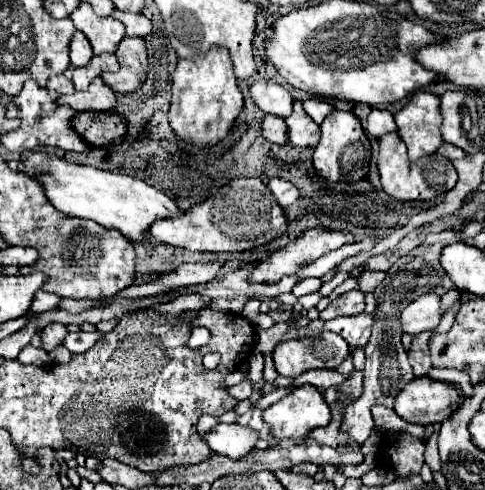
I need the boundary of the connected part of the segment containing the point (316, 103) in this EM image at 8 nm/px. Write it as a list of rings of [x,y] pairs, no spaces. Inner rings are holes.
[[[308,99],[308,101],[304,101],[304,109],[314,119],[314,123],[320,125],[324,121],[324,117],[334,111],[334,105],[330,105],[328,101],[322,101],[322,99]]]

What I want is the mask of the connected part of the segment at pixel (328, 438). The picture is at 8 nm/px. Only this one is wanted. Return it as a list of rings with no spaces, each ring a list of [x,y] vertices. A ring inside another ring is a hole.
[[[332,419],[330,425],[326,427],[320,427],[320,429],[313,429],[308,433],[308,439],[316,439],[318,443],[322,445],[330,445],[334,449],[354,449],[358,451],[360,449],[360,443],[352,441],[346,433],[340,431],[340,425],[342,425],[342,419]]]

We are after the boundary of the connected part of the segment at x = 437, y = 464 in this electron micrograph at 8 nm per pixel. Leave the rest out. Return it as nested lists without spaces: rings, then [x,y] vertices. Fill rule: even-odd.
[[[434,432],[425,442],[424,459],[431,471],[438,472],[441,470],[441,460],[438,449],[438,433]]]

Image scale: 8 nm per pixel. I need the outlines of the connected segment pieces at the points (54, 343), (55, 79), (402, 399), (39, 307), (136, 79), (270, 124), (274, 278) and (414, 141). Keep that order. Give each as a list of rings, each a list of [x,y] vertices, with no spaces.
[[[52,323],[52,325],[44,327],[44,331],[40,333],[40,337],[42,337],[42,349],[44,349],[44,351],[52,351],[52,349],[56,349],[56,347],[64,341],[66,335],[68,335],[66,325]]]
[[[52,75],[46,89],[52,89],[56,93],[64,93],[64,95],[72,95],[74,93],[74,85],[66,75]]]
[[[418,377],[404,385],[404,389],[398,393],[394,411],[410,423],[442,423],[460,407],[462,397],[462,389],[454,383]]]
[[[40,291],[36,293],[36,297],[32,299],[32,313],[42,313],[42,311],[48,311],[48,309],[54,309],[58,305],[60,297],[54,295],[54,293],[46,293],[46,291]]]
[[[124,37],[116,57],[120,61],[120,71],[104,73],[104,83],[120,93],[138,91],[148,75],[148,55],[144,41],[140,37]]]
[[[266,115],[262,119],[262,135],[264,135],[264,139],[278,143],[278,145],[288,143],[288,127],[284,125],[284,119],[280,119],[276,115]]]
[[[310,227],[306,229],[302,235],[298,235],[294,241],[290,241],[286,247],[270,253],[268,257],[264,257],[262,261],[258,261],[254,265],[254,271],[248,275],[250,283],[278,283],[284,275],[296,275],[302,267],[310,265],[312,261],[316,261],[318,257],[326,255],[332,249],[340,249],[346,243],[352,243],[354,235],[346,233],[346,231],[334,231],[334,229],[326,229],[326,227]]]
[[[416,91],[410,101],[394,113],[398,135],[412,159],[432,155],[444,143],[440,133],[440,99],[428,91]]]

